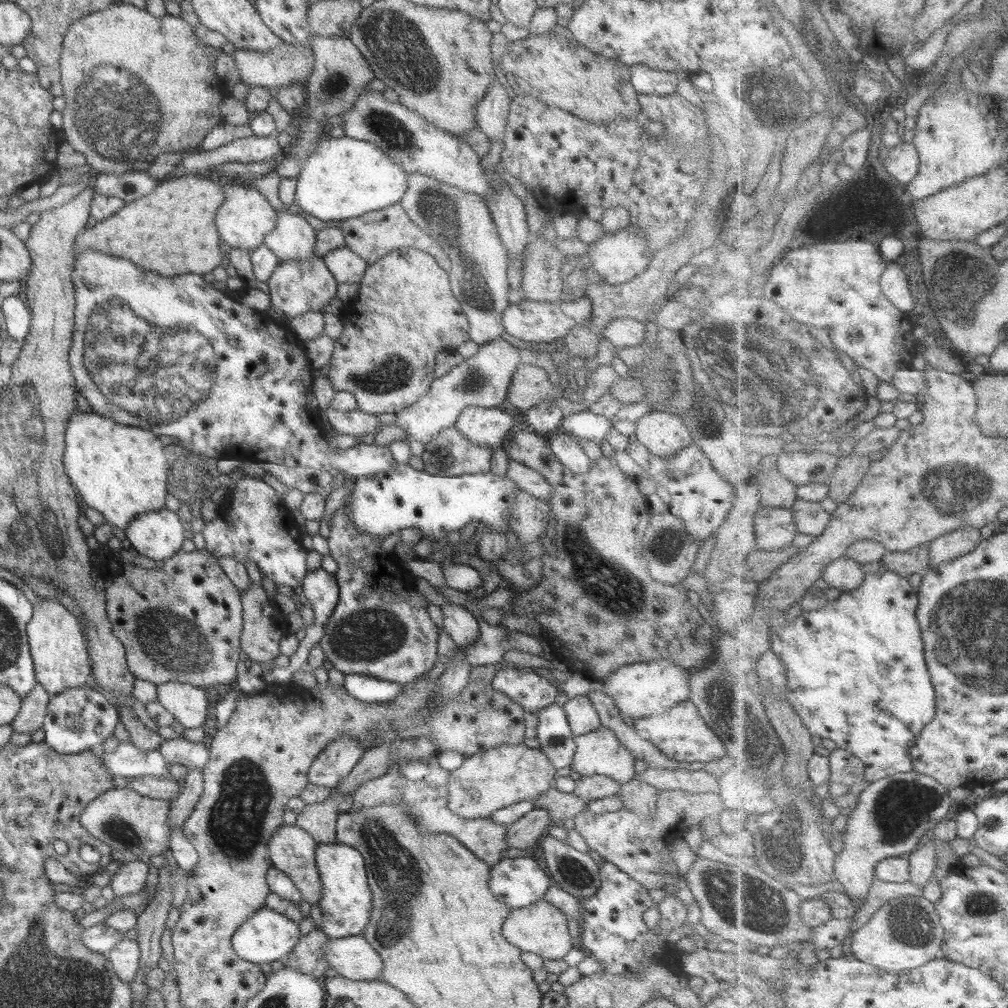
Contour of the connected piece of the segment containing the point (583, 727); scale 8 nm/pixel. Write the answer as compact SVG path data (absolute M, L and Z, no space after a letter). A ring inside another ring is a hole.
M589 695L569 698L563 704L563 709L568 718L570 731L574 736L589 734L602 728L600 717L598 717Z

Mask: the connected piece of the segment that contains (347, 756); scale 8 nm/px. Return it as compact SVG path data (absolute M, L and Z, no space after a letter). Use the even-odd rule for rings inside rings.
M341 736L330 743L315 759L307 772L307 780L318 786L334 788L346 778L366 750L357 740Z

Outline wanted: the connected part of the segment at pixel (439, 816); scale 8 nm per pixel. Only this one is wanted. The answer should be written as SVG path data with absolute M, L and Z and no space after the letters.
M437 757L428 760L403 760L393 764L384 776L367 780L356 787L352 799L351 810L359 808L374 808L380 804L410 804L413 816L419 830L426 837L432 834L449 834L466 847L472 855L486 865L497 864L502 859L502 852L509 848L506 842L507 826L495 823L488 818L462 818L454 814L448 807L448 777L450 771L444 770L437 763Z

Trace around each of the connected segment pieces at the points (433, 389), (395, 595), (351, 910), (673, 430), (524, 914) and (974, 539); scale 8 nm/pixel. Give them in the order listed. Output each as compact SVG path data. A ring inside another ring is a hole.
M502 338L480 345L474 355L465 358L462 363L450 368L442 378L436 378L430 384L430 389L424 393L424 396L421 396L414 404L408 405L406 408L395 413L396 426L401 426L407 432L407 438L409 440L418 440L425 445L434 436L440 434L441 430L452 428L458 420L460 413L465 408L470 406L499 408L508 394L508 388L510 388L516 367L522 363L519 352L520 349L514 347Z
M346 480L345 504L335 511L329 522L330 534L326 540L330 554L338 565L334 577L338 582L340 595L334 613L324 625L325 633L318 646L322 648L325 660L343 675L366 675L402 685L411 683L434 668L438 659L437 642L440 629L428 614L426 598L413 585L415 578L403 568L395 556L382 556L382 538L359 531L351 521L348 504L353 501L351 490L355 481Z
M338 842L317 843L316 867L321 882L319 908L324 934L330 939L360 935L371 915L372 893L367 881L365 859L356 848Z
M650 410L637 422L636 438L652 454L665 459L694 443L680 415Z
M545 898L527 906L510 911L501 928L502 936L524 952L534 952L546 960L560 960L572 950L574 942L567 927L564 913Z
M963 528L931 542L931 563L935 566L974 552L982 543L980 528Z

